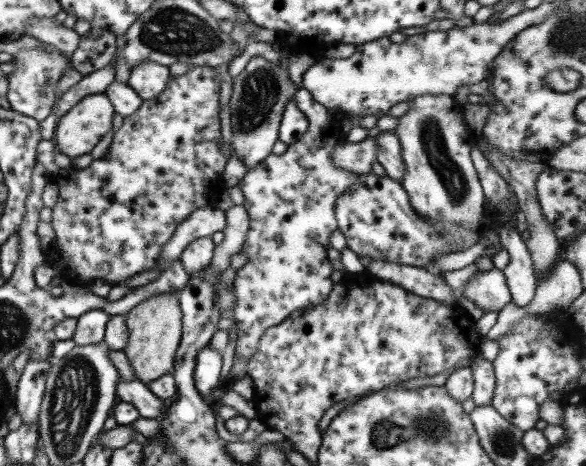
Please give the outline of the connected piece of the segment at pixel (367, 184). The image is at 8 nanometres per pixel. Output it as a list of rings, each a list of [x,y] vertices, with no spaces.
[[[373,172],[358,175],[357,181],[336,199],[334,216],[338,224],[338,230],[347,240],[347,248],[354,254],[370,256],[373,260],[386,260],[401,265],[418,267],[426,266],[432,257],[466,250],[476,244],[480,238],[484,238],[484,235],[488,232],[498,234],[499,229],[503,226],[503,222],[499,220],[500,212],[494,209],[491,212],[484,212],[478,225],[470,223],[460,227],[451,226],[450,223],[442,223],[442,221],[428,221],[428,219],[416,215],[416,211],[412,208],[410,199],[401,182],[387,175],[378,177]]]

